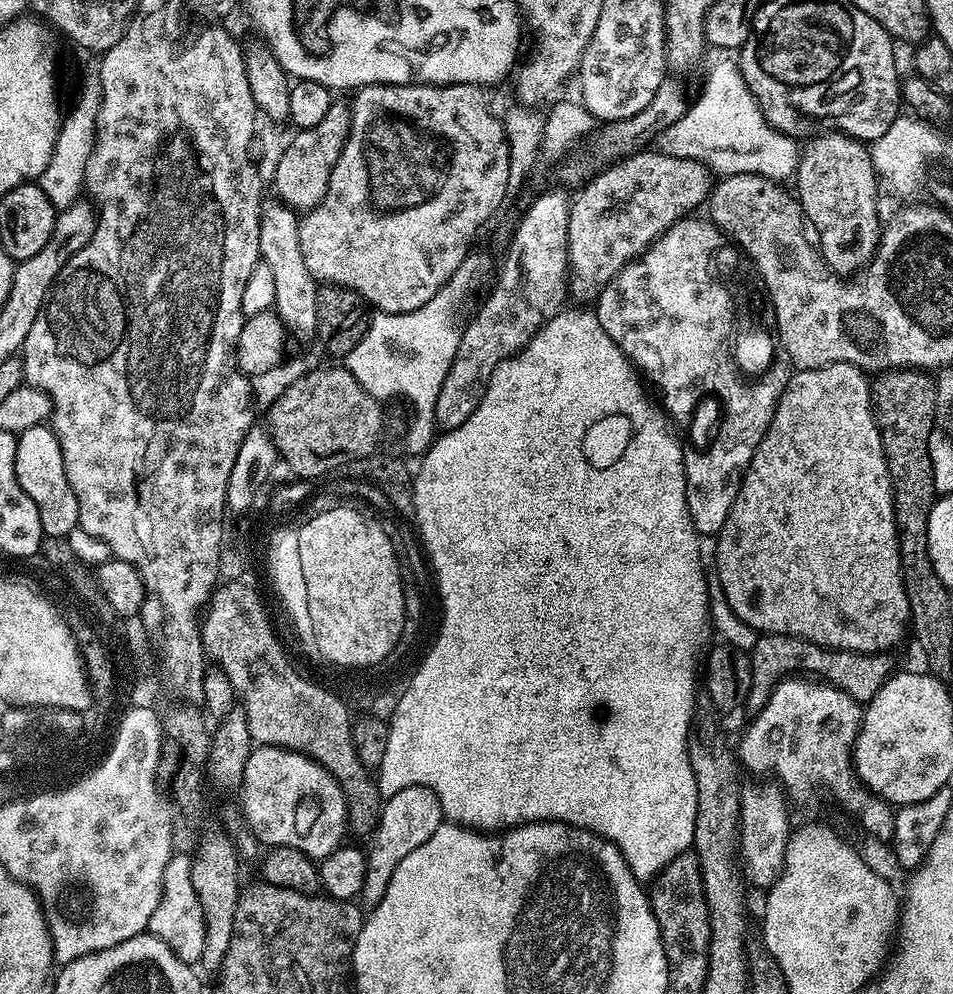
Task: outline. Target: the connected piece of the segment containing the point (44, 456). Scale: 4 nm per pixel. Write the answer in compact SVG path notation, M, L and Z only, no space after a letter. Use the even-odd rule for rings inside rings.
M39 424L16 436L14 470L22 490L26 490L34 506L38 506L38 518L45 536L67 537L70 530L78 527L78 498L74 490L70 490L70 482L66 482L62 450L51 427Z

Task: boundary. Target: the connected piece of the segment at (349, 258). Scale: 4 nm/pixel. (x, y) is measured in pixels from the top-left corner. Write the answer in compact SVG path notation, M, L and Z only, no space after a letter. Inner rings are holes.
M366 84L350 100L352 125L348 141L344 143L342 154L330 174L324 200L300 220L300 241L302 254L310 274L320 282L331 282L354 290L373 309L382 312L409 312L418 310L462 266L473 247L472 239L480 232L480 227L496 216L496 211L506 193L507 174L510 173L508 140L503 123L492 117L490 109L480 97L481 89L475 84Z

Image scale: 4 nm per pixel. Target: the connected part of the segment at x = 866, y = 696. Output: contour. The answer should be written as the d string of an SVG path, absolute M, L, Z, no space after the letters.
M780 632L760 634L750 647L752 657L752 685L746 705L749 713L755 714L766 706L770 694L781 680L791 677L801 668L801 673L811 674L821 681L840 688L850 698L858 702L867 702L882 690L882 686L893 675L892 660L887 651L882 652L851 652L841 648L824 648L821 644L811 644L797 636L783 636Z

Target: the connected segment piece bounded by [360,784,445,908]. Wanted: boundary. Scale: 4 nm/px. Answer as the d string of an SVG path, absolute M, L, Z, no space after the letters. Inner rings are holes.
M411 784L410 787L403 787L396 794L387 797L381 805L380 814L377 817L377 825L373 831L372 852L366 854L367 872L366 881L363 883L361 901L370 908L376 906L385 896L386 886L393 876L397 862L401 855L416 850L423 842L438 830L443 824L445 815L441 809L441 803L434 790L424 787L421 784Z

